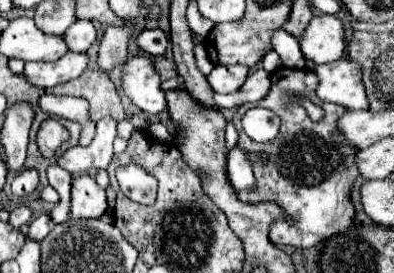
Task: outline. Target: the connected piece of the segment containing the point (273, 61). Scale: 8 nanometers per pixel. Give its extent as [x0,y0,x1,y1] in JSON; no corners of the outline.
[262,50,282,74]

